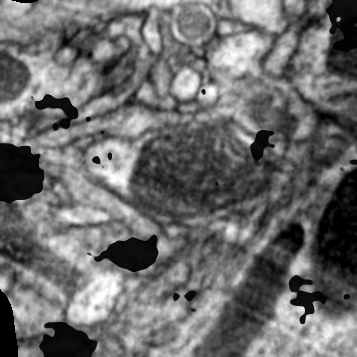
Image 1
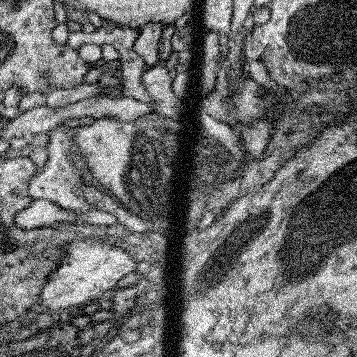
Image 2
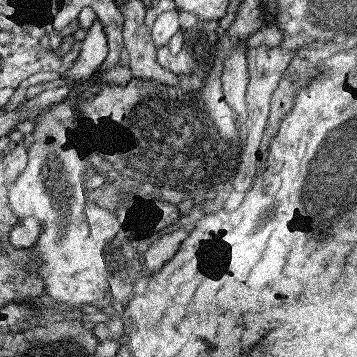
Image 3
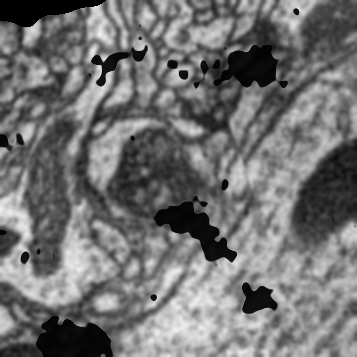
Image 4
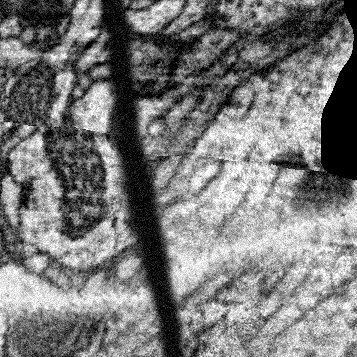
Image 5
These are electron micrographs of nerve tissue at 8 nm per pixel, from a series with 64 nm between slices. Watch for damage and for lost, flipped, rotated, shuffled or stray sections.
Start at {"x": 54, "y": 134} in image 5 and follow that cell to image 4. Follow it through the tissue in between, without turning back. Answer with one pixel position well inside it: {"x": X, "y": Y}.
{"x": 52, "y": 265}

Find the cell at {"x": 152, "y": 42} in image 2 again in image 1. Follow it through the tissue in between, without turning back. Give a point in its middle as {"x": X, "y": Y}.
{"x": 150, "y": 32}

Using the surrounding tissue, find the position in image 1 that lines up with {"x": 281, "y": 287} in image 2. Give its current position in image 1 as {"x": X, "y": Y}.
{"x": 327, "y": 312}

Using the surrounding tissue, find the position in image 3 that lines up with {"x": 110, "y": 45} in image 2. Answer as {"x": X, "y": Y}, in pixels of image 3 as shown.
{"x": 90, "y": 8}

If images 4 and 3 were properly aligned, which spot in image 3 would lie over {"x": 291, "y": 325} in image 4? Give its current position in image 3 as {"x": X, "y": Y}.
{"x": 292, "y": 276}

